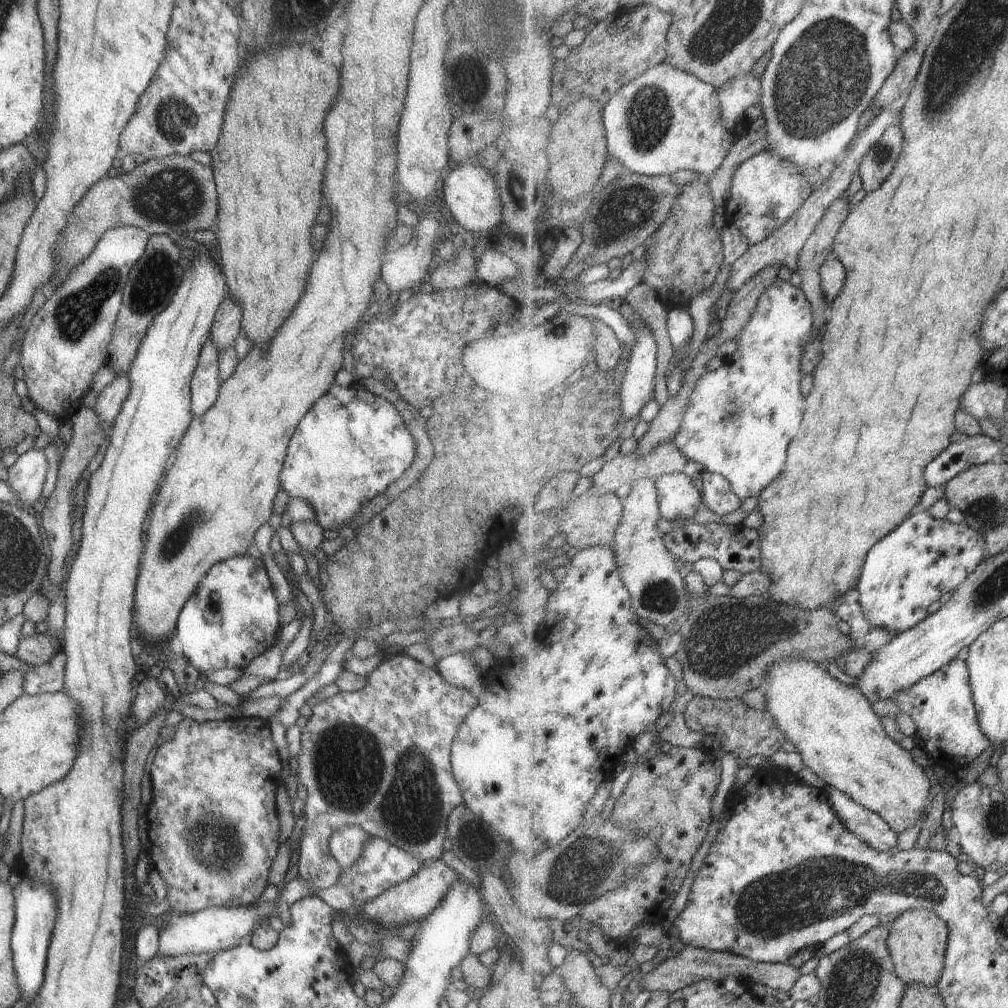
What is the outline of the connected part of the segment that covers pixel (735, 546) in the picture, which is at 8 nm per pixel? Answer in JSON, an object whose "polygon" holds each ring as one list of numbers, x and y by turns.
{"polygon":[[688,522,682,526,676,525,668,534,664,535,667,550,673,558,682,562,698,562,703,558,716,559,724,571,735,570,743,574,753,573,762,569,763,552,761,551,761,534,759,529,747,528,738,524,693,524]]}

